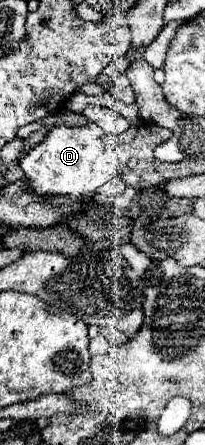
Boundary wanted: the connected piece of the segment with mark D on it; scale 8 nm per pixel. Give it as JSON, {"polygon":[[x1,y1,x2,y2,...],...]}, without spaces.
{"polygon":[[87,122,83,126,57,126,49,130,47,138,39,146,35,146,19,162,19,166,29,178,33,190,41,196,69,194,73,198,79,198,79,196,89,198,95,194,97,188,101,188,105,182,109,182,121,172,115,150,109,148,103,138,105,138,105,132,93,122]]}

